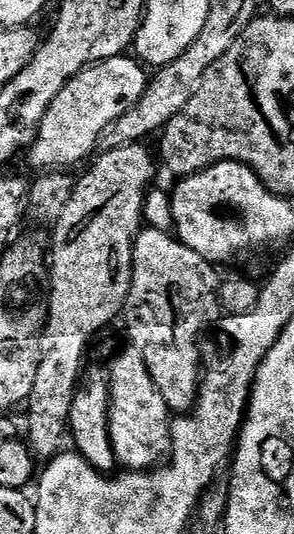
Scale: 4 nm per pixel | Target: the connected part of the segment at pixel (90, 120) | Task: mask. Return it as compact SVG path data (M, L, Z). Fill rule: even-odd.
M132 55L99 61L97 65L82 70L77 77L70 79L70 83L66 83L66 87L62 87L62 91L58 91L58 99L50 103L36 142L26 153L29 167L40 169L36 171L64 171L67 165L87 162L97 152L104 134L118 119L122 119L122 115L126 115L126 111L140 102L149 80L149 70Z

